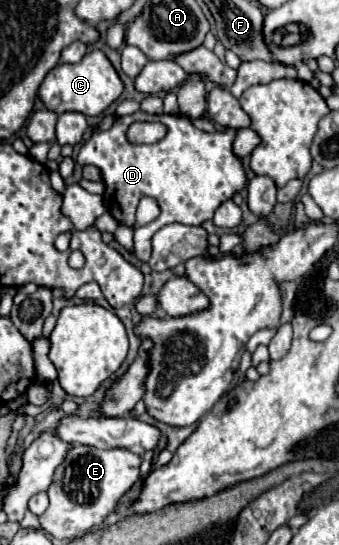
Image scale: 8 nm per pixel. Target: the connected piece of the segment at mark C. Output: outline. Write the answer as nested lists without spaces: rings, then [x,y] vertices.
[[[100,49],[88,53],[80,63],[74,63],[74,65],[60,63],[46,75],[46,79],[40,85],[40,97],[46,105],[46,109],[50,109],[58,115],[66,113],[66,111],[78,111],[88,117],[96,117],[106,107],[110,107],[122,95],[122,91],[124,91],[124,83],[122,83],[120,75],[116,73],[114,65]]]

